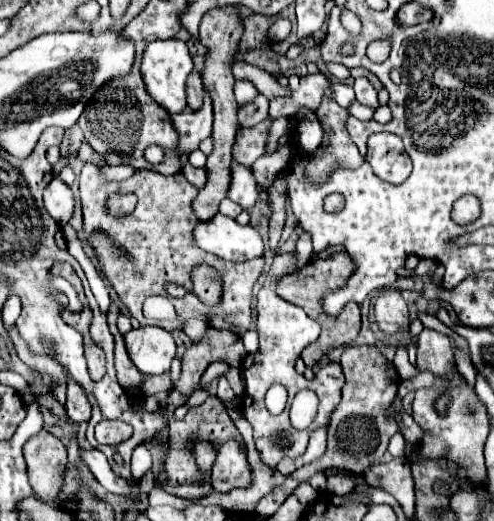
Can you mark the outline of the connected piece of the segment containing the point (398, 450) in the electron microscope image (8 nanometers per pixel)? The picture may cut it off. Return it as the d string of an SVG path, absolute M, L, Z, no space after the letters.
M395 433L389 441L389 453L393 457L403 457L405 455L405 439L399 437L399 433Z

